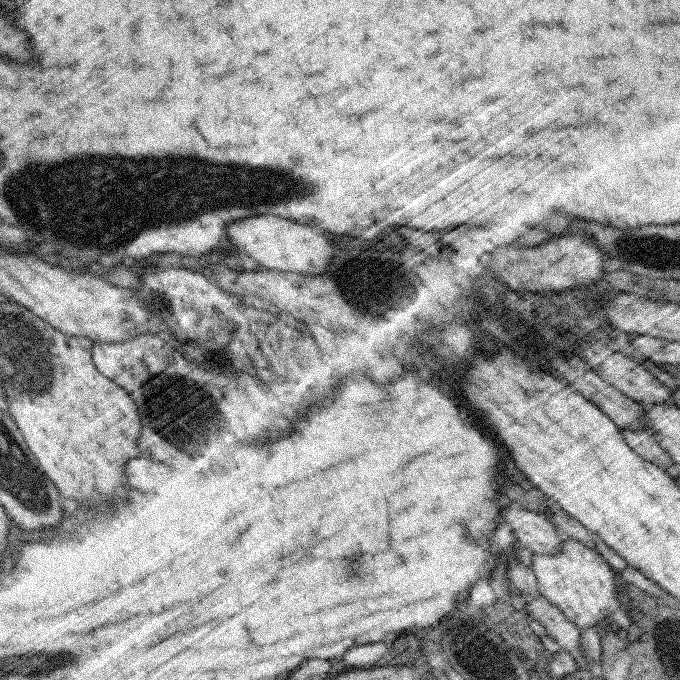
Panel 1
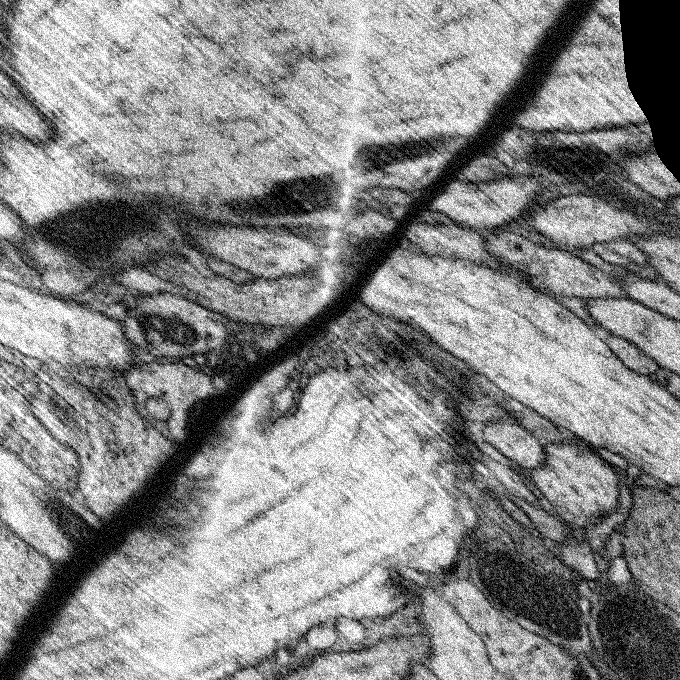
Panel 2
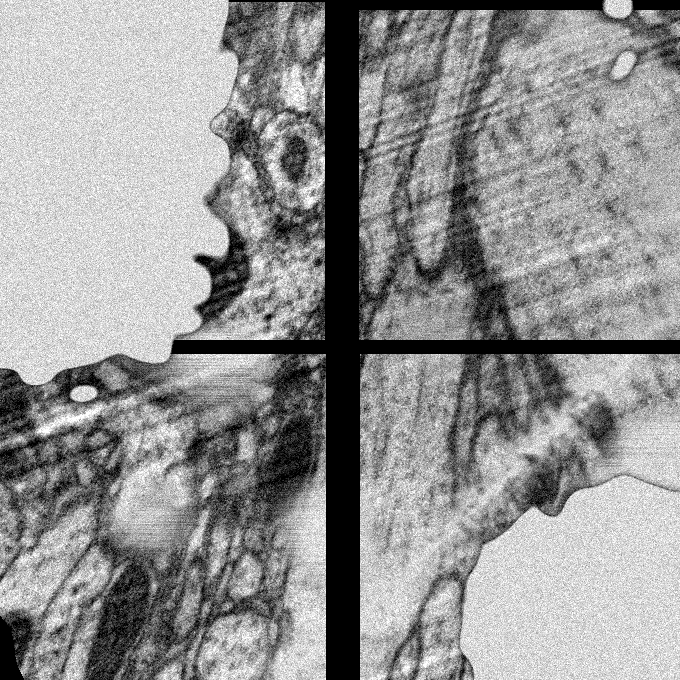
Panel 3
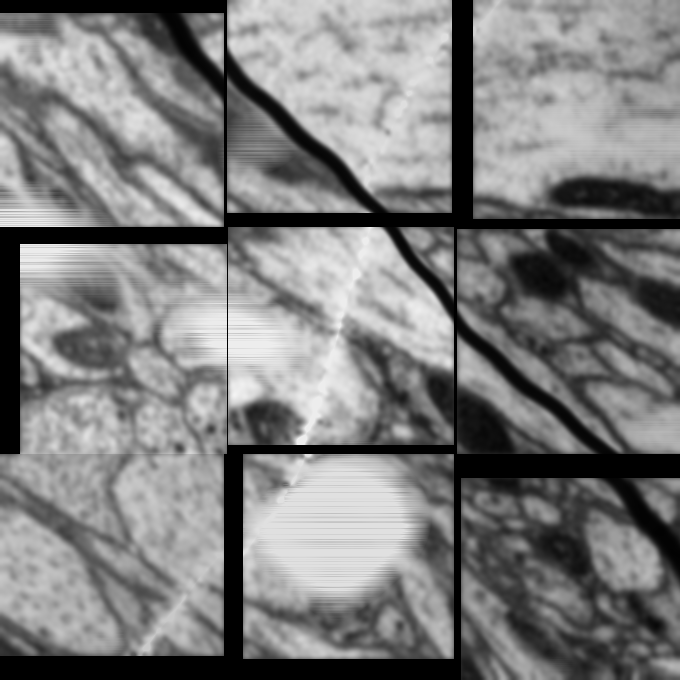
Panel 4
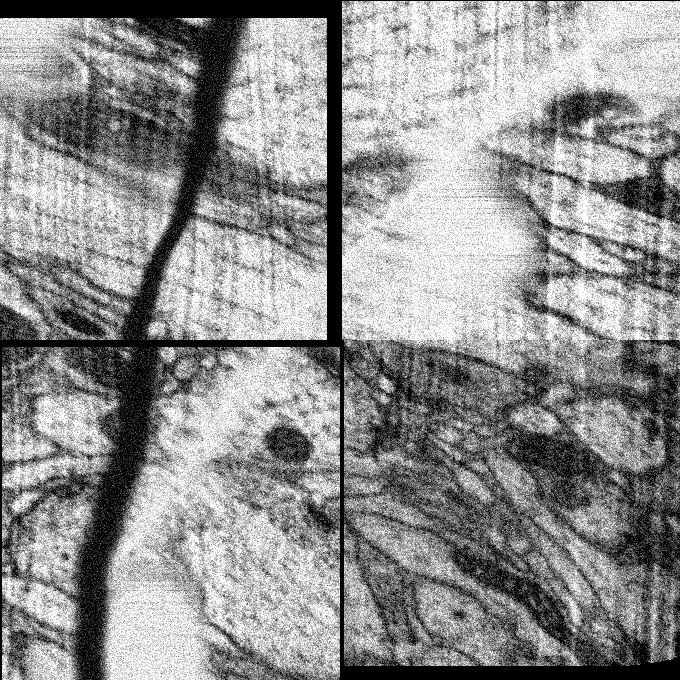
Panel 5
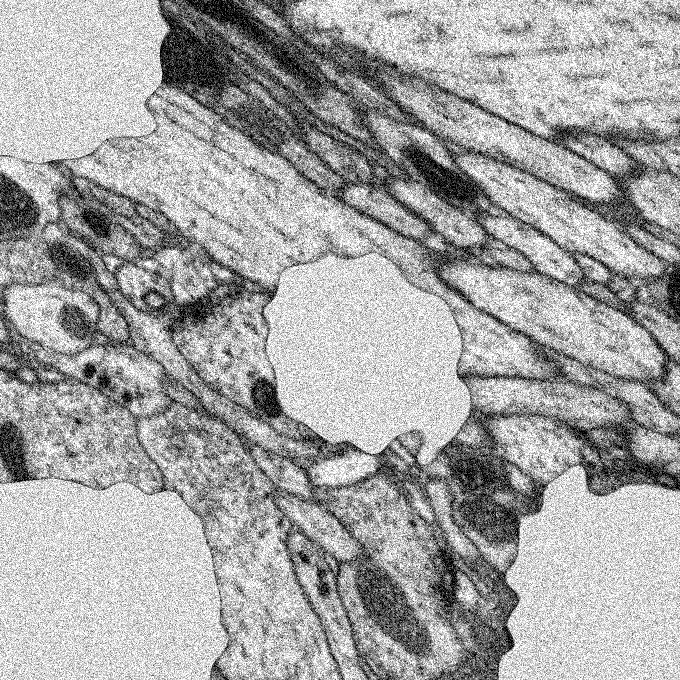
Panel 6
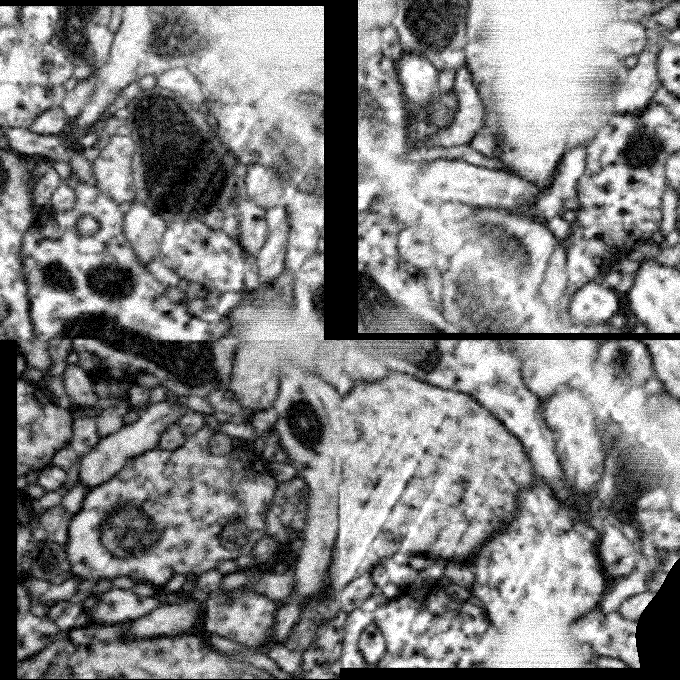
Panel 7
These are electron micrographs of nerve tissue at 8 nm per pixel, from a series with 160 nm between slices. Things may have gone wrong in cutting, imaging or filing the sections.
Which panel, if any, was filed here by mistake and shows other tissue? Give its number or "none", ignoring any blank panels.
7

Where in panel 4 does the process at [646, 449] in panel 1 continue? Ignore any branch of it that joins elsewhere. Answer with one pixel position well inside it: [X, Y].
[668, 508]

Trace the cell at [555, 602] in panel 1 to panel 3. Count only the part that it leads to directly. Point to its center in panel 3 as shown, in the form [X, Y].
[231, 659]

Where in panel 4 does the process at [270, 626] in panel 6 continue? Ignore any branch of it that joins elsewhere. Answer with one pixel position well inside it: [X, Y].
[201, 521]

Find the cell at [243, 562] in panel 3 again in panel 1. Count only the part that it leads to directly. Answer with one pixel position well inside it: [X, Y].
[534, 531]

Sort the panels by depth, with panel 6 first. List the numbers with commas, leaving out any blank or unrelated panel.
6, 5, 4, 3, 2, 1

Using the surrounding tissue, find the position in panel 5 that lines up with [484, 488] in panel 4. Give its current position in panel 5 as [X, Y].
[494, 424]

